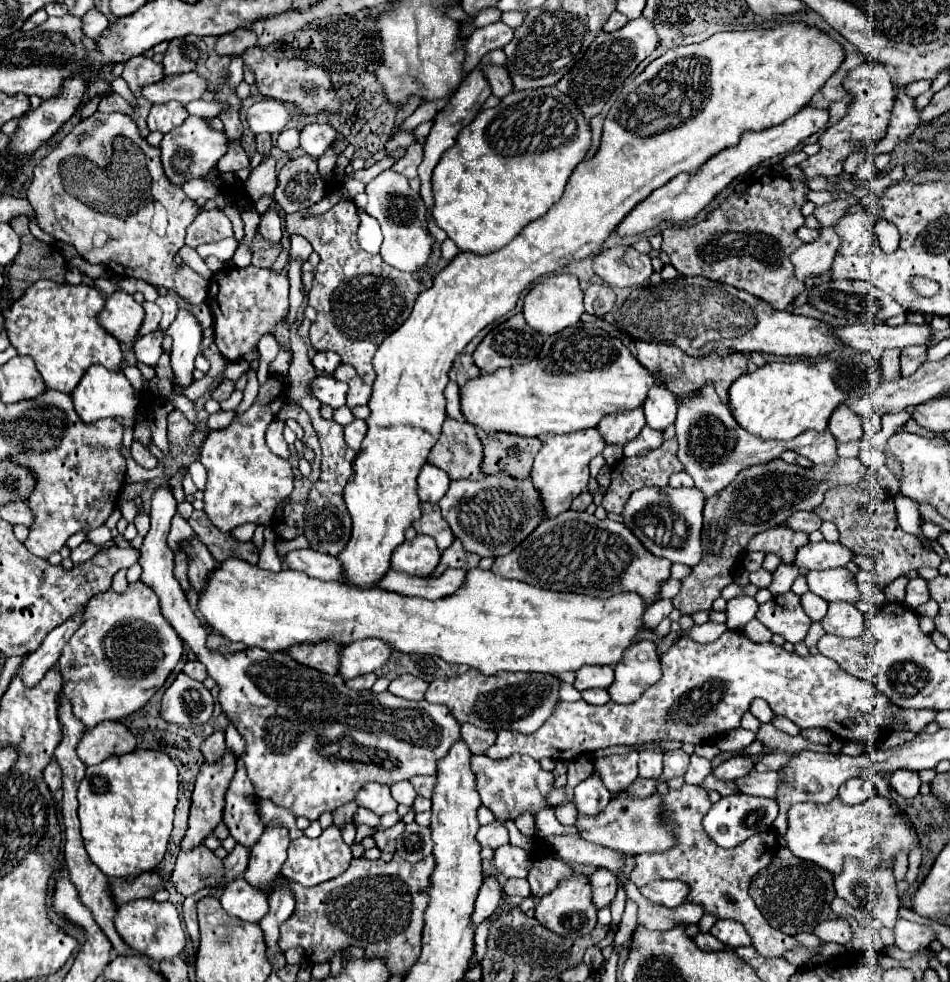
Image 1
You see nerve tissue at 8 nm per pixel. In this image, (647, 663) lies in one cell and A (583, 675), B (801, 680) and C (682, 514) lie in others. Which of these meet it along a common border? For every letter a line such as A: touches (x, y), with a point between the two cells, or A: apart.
A: touches (613, 678)
B: touches (644, 690)
C: apart

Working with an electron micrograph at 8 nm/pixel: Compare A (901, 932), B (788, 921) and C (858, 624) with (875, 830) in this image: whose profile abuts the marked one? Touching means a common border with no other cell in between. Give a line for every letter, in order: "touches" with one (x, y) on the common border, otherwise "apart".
A: apart
B: touches (808, 860)
C: apart

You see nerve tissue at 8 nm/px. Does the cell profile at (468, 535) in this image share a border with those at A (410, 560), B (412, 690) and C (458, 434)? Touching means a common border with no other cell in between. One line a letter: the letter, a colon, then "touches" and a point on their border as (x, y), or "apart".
A: apart
B: apart
C: touches (467, 479)

